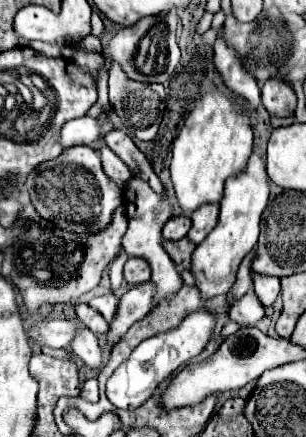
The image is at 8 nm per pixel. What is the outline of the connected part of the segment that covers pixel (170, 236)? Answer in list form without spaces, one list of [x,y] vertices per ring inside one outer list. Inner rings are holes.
[[[177,216],[177,218],[171,218],[165,226],[163,226],[163,238],[165,240],[181,240],[187,236],[191,228],[191,220],[187,216]]]

